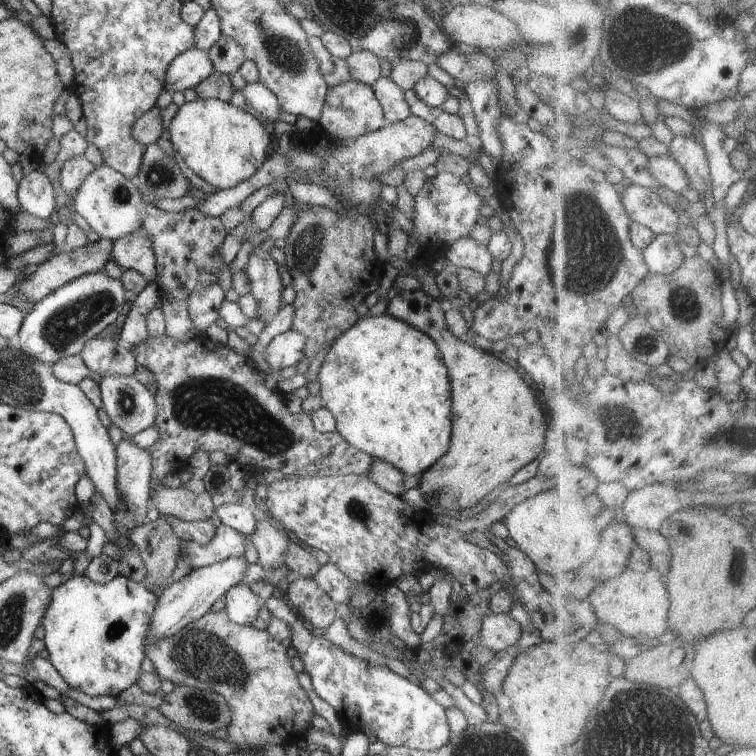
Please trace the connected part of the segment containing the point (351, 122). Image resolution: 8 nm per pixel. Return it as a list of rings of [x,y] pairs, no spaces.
[[[352,80],[329,88],[318,123],[332,140],[344,140],[377,131],[387,123],[387,120],[372,87]]]

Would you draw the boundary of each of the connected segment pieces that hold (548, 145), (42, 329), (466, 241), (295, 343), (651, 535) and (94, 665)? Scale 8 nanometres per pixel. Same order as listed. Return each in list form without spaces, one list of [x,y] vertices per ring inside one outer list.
[[[501,116],[497,127],[503,144],[503,155],[500,158],[501,163],[499,164],[499,170],[496,174],[495,184],[490,196],[503,208],[510,217],[511,226],[516,228],[520,236],[522,236],[524,250],[522,258],[513,268],[511,285],[507,287],[509,293],[505,296],[492,297],[484,302],[484,304],[473,305],[474,325],[471,330],[474,334],[487,338],[490,342],[504,340],[504,338],[509,339],[511,336],[516,336],[516,334],[523,335],[527,330],[535,330],[537,338],[545,348],[547,356],[551,358],[553,366],[566,365],[568,366],[568,370],[570,370],[570,374],[577,374],[576,370],[584,369],[584,364],[591,356],[591,352],[597,342],[596,334],[598,334],[600,330],[606,328],[608,320],[612,318],[614,310],[624,302],[624,298],[633,294],[636,288],[643,283],[643,280],[647,279],[652,274],[651,268],[644,251],[640,250],[634,244],[631,235],[631,228],[634,220],[630,218],[630,214],[628,214],[626,210],[621,193],[614,188],[614,183],[610,182],[602,162],[574,158],[575,153],[573,153],[567,145],[559,147],[559,145],[555,145],[555,142],[550,142],[550,138],[546,138],[545,130],[540,134],[532,132],[528,125],[528,121],[523,117],[510,119]]]
[[[103,270],[70,281],[25,313],[18,334],[21,350],[33,359],[50,365],[64,357],[80,355],[90,339],[100,334],[106,326],[114,324],[120,316],[126,304],[125,291],[118,279],[109,278]]]
[[[470,236],[455,240],[449,245],[445,258],[450,264],[457,266],[458,270],[462,267],[472,269],[485,277],[491,272],[493,256],[486,245]]]
[[[289,329],[275,336],[263,349],[263,355],[272,370],[298,364],[303,357],[306,337],[299,332]]]
[[[632,527],[632,532],[640,546],[644,547],[653,558],[653,566],[666,576],[672,570],[673,548],[670,539],[660,530]]]
[[[74,574],[70,580],[53,588],[51,599],[49,600],[48,606],[45,608],[42,621],[40,621],[40,625],[44,626],[44,642],[45,648],[48,650],[48,660],[50,661],[50,664],[54,666],[54,668],[60,673],[60,676],[62,676],[62,678],[70,687],[74,688],[74,690],[80,690],[80,692],[84,692],[84,694],[88,694],[88,696],[104,696],[104,694],[108,694],[108,696],[118,697],[122,690],[136,683],[140,676],[140,665],[145,658],[145,636],[148,634],[149,624],[153,619],[153,611],[156,603],[157,596],[154,595],[152,591],[149,591],[141,582],[136,582],[122,574],[103,585],[92,582],[92,580],[85,575],[78,576]]]

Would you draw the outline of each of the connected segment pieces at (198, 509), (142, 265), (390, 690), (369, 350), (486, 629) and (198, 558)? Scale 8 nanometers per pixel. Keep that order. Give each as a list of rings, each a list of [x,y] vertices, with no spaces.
[[[159,487],[152,491],[151,502],[154,502],[152,505],[160,510],[160,513],[168,513],[188,522],[209,520],[215,511],[211,494],[196,494],[184,488]]]
[[[136,231],[113,241],[111,258],[123,271],[132,269],[152,282],[157,278],[152,245],[147,231]]]
[[[272,595],[263,602],[263,605],[272,615],[292,622],[291,646],[299,670],[310,676],[316,694],[334,708],[337,718],[344,723],[349,733],[366,734],[366,730],[372,730],[372,734],[376,736],[377,740],[384,742],[387,746],[406,747],[417,751],[435,751],[448,744],[454,734],[453,729],[448,726],[448,718],[446,718],[445,708],[442,705],[434,701],[420,686],[394,672],[392,663],[389,666],[370,665],[366,660],[345,652],[342,647],[335,646],[324,638],[312,636],[309,625],[299,618],[284,601],[284,596],[280,600],[276,600]]]
[[[387,312],[379,316],[360,318],[355,325],[352,325],[348,330],[345,330],[340,336],[335,338],[334,343],[328,348],[326,356],[324,356],[324,361],[322,362],[316,380],[320,383],[320,397],[323,406],[334,415],[336,431],[352,446],[369,454],[372,459],[384,459],[392,463],[405,476],[420,476],[422,471],[434,464],[435,460],[440,458],[448,450],[452,436],[450,434],[451,384],[449,374],[442,360],[437,343],[420,329],[406,324],[403,320],[398,320],[395,316]]]
[[[488,613],[483,620],[479,644],[494,650],[503,651],[506,647],[516,645],[522,636],[523,628],[510,614]]]
[[[221,524],[205,545],[181,540],[178,558],[185,561],[191,570],[196,570],[226,560],[228,557],[242,556],[244,548],[246,536]]]

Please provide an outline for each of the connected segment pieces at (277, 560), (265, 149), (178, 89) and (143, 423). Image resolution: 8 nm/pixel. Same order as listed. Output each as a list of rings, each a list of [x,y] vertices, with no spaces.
[[[260,517],[251,539],[258,552],[257,563],[262,568],[276,570],[285,564],[285,552],[291,543],[290,539],[280,534],[267,520]]]
[[[220,99],[185,102],[170,125],[170,142],[196,176],[217,190],[250,178],[272,156],[273,136],[251,113]]]
[[[192,47],[180,53],[168,65],[165,74],[165,88],[168,92],[182,94],[195,88],[214,71],[207,52]]]
[[[105,376],[99,382],[103,410],[111,424],[131,437],[157,422],[156,396],[134,376]]]

